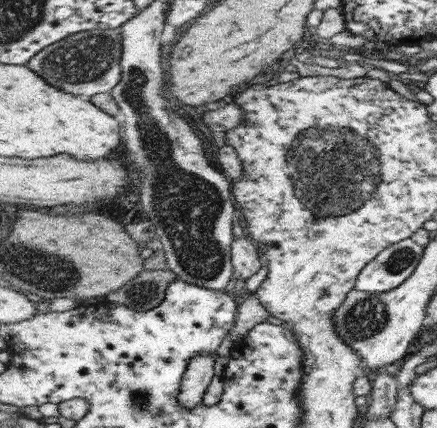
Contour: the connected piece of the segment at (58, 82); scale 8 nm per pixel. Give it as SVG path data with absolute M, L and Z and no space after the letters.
M93 29L67 37L61 42L46 47L27 63L47 83L53 83L65 93L93 97L115 89L122 78L123 39L119 29Z

